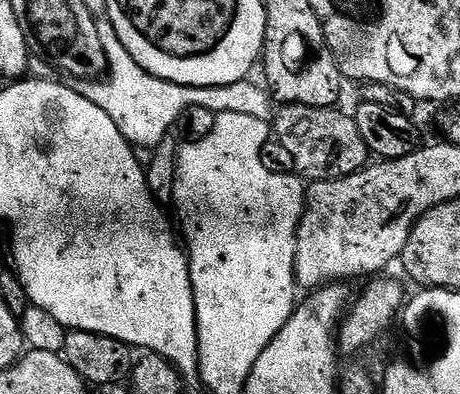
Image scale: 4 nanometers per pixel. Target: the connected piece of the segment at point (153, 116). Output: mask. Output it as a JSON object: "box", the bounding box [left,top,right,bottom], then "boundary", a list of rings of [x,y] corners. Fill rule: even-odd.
{"box":[78,19,274,151],"boundary":[[[107,19],[97,20],[98,39],[102,39],[102,51],[106,51],[108,72],[101,81],[79,82],[78,91],[90,103],[102,107],[110,119],[114,119],[114,127],[122,131],[128,144],[133,147],[151,151],[160,145],[173,132],[178,115],[186,111],[186,107],[206,107],[206,111],[216,114],[237,113],[251,115],[253,119],[271,122],[274,117],[274,102],[263,84],[255,85],[252,79],[238,83],[219,85],[218,87],[190,87],[158,79],[144,70],[122,47],[122,39],[114,31],[112,22]],[[273,108],[273,109],[272,109]],[[141,145],[141,146],[140,146]]]}

